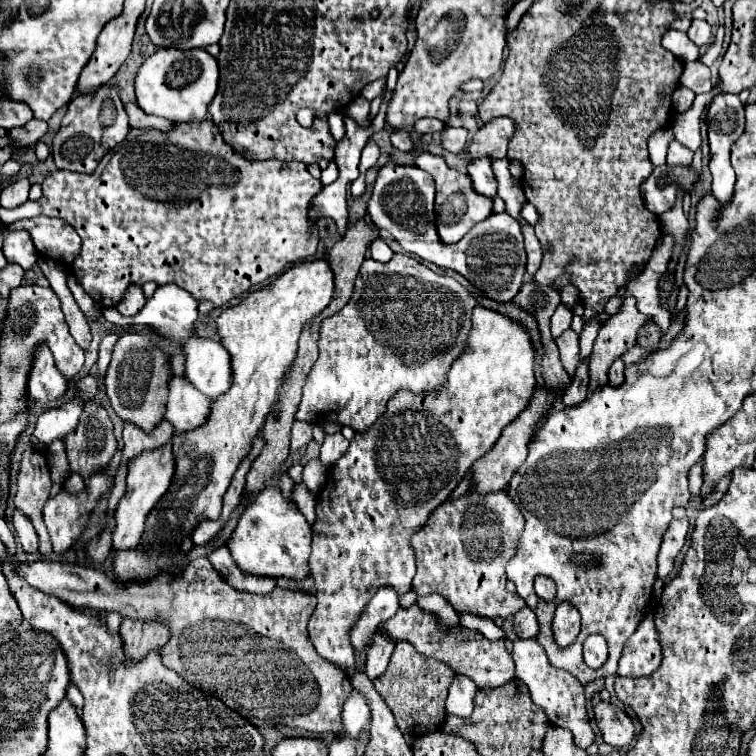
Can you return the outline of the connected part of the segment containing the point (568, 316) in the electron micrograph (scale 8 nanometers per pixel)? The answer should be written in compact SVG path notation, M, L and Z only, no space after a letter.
M560 305L556 309L556 313L552 315L552 337L558 339L566 329L570 329L570 321L572 321L572 311L564 305Z

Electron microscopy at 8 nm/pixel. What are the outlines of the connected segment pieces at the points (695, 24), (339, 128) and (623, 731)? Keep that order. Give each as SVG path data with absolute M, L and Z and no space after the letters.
M692 19L692 25L688 29L688 37L700 47L700 49L706 49L712 35L710 35L710 25L706 21L698 21L698 19Z
M330 113L328 115L328 123L330 123L330 131L332 131L332 135L334 135L334 139L338 139L342 133L344 133L344 121L342 121L342 113Z
M600 701L594 707L594 719L602 733L604 743L612 747L628 747L634 739L632 719L612 703Z

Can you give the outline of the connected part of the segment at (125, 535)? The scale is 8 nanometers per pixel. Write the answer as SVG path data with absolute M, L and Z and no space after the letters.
M172 441L166 445L144 451L142 455L134 457L128 465L128 475L126 475L126 493L114 513L116 517L116 531L114 531L114 549L136 549L140 545L142 533L144 533L144 521L152 507L158 503L158 499L168 491L174 475L174 453L172 453Z

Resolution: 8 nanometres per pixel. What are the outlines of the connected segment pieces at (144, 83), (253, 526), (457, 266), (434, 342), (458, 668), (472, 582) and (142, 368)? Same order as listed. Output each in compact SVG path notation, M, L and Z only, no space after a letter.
M158 49L136 73L136 105L148 113L170 121L202 121L208 117L208 103L218 89L218 63L204 49Z
M266 487L254 497L254 501L248 505L248 509L242 513L236 529L232 531L226 547L230 549L230 555L238 569L246 575L260 575L260 577L286 577L286 579L304 579L312 575L308 559L310 559L310 541L312 541L312 525L306 521L306 517L296 509L294 503L290 503L282 493L280 487Z
M396 163L384 165L378 173L372 199L380 205L380 213L374 211L374 217L370 219L376 221L376 227L390 231L408 253L440 267L454 269L474 283L484 297L498 303L512 301L520 291L526 273L526 253L520 223L508 213L490 215L486 221L476 225L476 235L464 235L456 245L440 245L434 221L434 185L424 171Z
M396 253L388 263L366 259L350 303L322 321L320 357L306 379L296 419L314 425L334 421L354 431L366 431L386 411L386 401L396 395L396 391L410 389L414 393L424 393L436 389L444 381L452 361L462 353L474 305L476 299L456 279L430 271L414 257Z
M412 605L410 609L398 609L390 621L380 625L380 631L386 631L398 641L404 639L412 643L418 653L424 653L426 657L436 657L438 661L450 665L454 673L468 675L478 685L478 689L494 689L514 679L514 665L506 649L506 641L488 641L484 635L468 631L464 627L440 633L440 629L436 629L436 619L432 619L430 613L424 613L418 605Z
M468 491L458 499L440 505L428 525L412 535L416 553L416 577L412 591L416 595L442 595L456 613L480 617L510 617L526 603L520 595L506 591L506 563L514 557L518 537L524 531L524 517L506 491L480 495Z
M124 333L112 349L106 373L106 393L116 415L150 433L162 419L168 401L168 381L172 379L170 357L158 349L144 333Z

